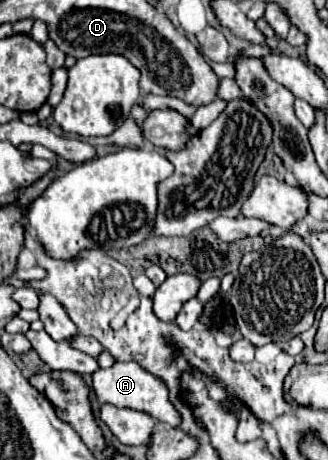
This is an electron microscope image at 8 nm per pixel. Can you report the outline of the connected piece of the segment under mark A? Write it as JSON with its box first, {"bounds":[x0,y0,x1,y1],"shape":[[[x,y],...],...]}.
{"bounds":[93,362,181,426],"shape":[[[115,362],[111,368],[99,368],[97,372],[93,372],[93,392],[97,396],[97,400],[101,404],[113,404],[117,408],[131,408],[131,410],[139,410],[145,412],[149,416],[153,416],[155,420],[169,424],[169,426],[179,426],[181,418],[177,414],[177,410],[173,408],[173,404],[169,402],[169,392],[165,388],[165,384],[161,380],[157,380],[155,376],[147,374],[145,370],[141,370],[139,364],[135,362]]]}

